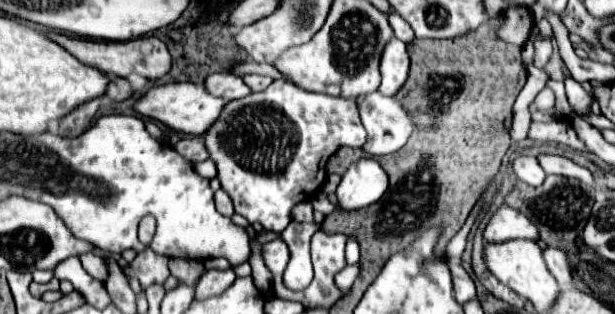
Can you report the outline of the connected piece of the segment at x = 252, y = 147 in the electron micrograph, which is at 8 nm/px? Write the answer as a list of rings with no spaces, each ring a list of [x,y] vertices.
[[[275,80],[263,92],[227,102],[223,116],[205,132],[203,142],[217,164],[217,178],[221,180],[221,188],[231,196],[235,212],[245,216],[251,224],[259,222],[265,230],[279,234],[291,222],[293,206],[313,198],[323,188],[329,156],[339,146],[361,148],[367,142],[367,132],[359,120],[355,100],[307,92],[291,82]]]

